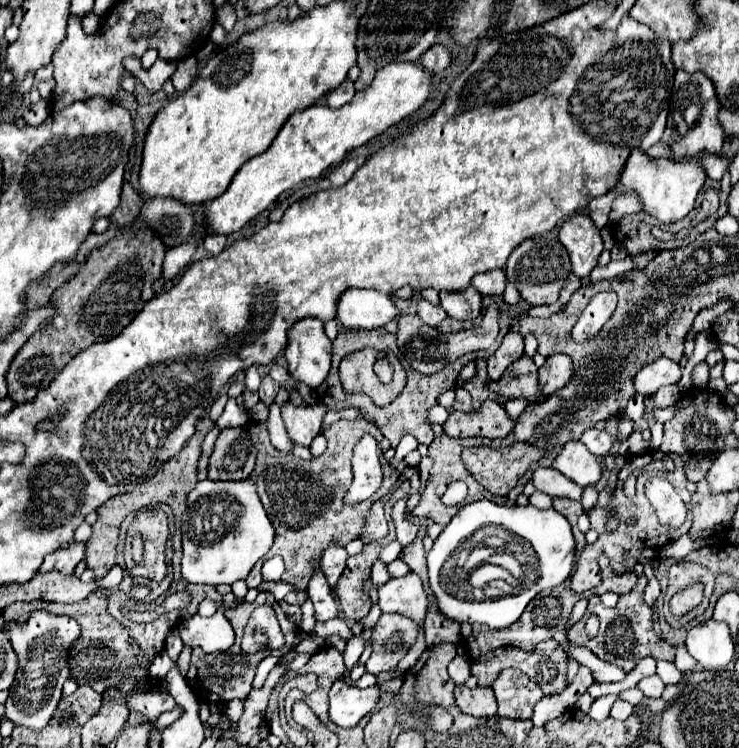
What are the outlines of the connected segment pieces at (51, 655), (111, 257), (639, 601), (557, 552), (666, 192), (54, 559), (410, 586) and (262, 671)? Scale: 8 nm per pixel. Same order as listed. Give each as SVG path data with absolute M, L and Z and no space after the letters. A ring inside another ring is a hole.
M33 611L23 621L5 623L3 629L7 631L13 651L19 659L19 669L5 703L5 717L9 717L15 725L21 723L33 731L39 731L45 727L45 723L49 723L61 699L61 687L71 677L67 647L81 637L81 627L73 617L53 615L49 611Z
M137 229L135 233L119 233L117 239L107 243L105 247L93 251L79 271L79 275L73 281L67 281L63 287L59 287L53 293L53 301L57 305L57 315L53 321L41 325L37 333L29 337L29 341L23 345L23 349L13 359L9 371L7 371L7 385L9 385L9 397L15 403L29 403L35 399L35 395L49 387L49 383L63 371L63 367L83 349L105 343L113 337L117 337L145 307L147 301L155 297L155 283L161 279L161 267L165 259L165 245L153 231L149 229Z
M639 575L637 585L627 593L619 597L619 603L613 609L605 609L599 601L599 597L595 599L595 595L589 599L587 611L585 615L567 631L567 637L573 645L583 645L587 649L591 649L599 659L627 659L627 661L639 661L643 657L655 657L655 659L669 659L673 661L675 657L675 647L663 643L661 639L657 639L653 623L651 623L651 609L649 605L643 601L643 591L645 591L647 579L645 575ZM589 615L597 615L601 621L599 633L595 637L587 637L585 631L585 621L589 619Z
M487 499L461 507L427 553L429 581L439 611L459 623L481 623L491 629L513 625L537 593L571 577L573 563L575 539L561 513L533 505L501 507ZM467 539L473 541L471 547L465 545ZM475 547L487 547L487 557L477 561Z
M633 149L611 191L617 195L637 195L643 205L643 213L659 219L663 225L671 225L675 221L681 221L693 209L705 177L705 169L701 167L701 163L697 163L695 157L689 163L673 163L669 159L649 157L641 149Z
M87 541L71 543L69 549L57 549L55 553L47 555L39 571L45 573L45 571L51 571L51 569L57 569L61 573L73 573L77 563L81 559L85 559L85 553L87 553Z
M415 573L391 579L377 589L377 605L383 613L401 613L423 625L427 611L427 595L423 597L421 579Z
M268 656L259 663L256 669L254 680L252 682L252 687L254 689L260 689L264 685L270 670L277 665L279 659L279 657Z

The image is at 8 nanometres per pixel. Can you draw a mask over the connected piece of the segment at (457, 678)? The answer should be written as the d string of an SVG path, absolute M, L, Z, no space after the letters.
M456 655L448 665L448 673L457 684L464 684L471 677L471 659L467 655Z

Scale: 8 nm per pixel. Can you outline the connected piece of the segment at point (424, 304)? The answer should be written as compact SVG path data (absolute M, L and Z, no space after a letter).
M419 299L419 303L417 303L417 315L421 317L423 323L427 323L431 327L437 327L437 323L441 323L447 317L445 311L439 305L431 305L425 299Z

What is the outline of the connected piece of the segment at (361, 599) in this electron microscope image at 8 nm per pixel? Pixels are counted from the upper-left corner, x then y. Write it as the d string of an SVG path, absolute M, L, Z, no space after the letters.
M373 541L365 545L363 553L347 559L347 567L335 587L335 593L339 597L345 617L351 621L359 621L369 613L371 599L361 591L361 587L363 587L363 581L369 577L371 565L377 561L383 547L385 547L385 541Z

